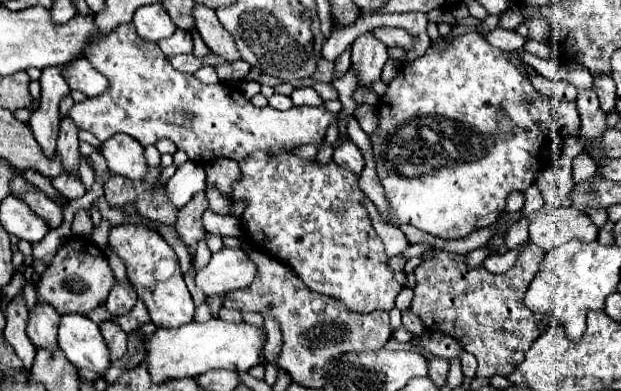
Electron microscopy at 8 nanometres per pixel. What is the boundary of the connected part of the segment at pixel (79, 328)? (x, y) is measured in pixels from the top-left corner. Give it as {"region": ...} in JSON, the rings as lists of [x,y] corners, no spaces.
{"region":[[[62,315],[58,343],[66,359],[78,369],[90,369],[104,375],[110,369],[110,349],[104,343],[100,327],[84,315]]]}

